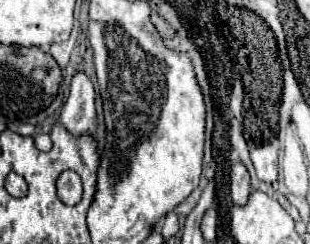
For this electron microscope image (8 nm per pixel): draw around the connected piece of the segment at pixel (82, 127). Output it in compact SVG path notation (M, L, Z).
M78 72L72 78L70 98L62 108L60 124L72 136L92 136L94 134L94 86L84 72Z

